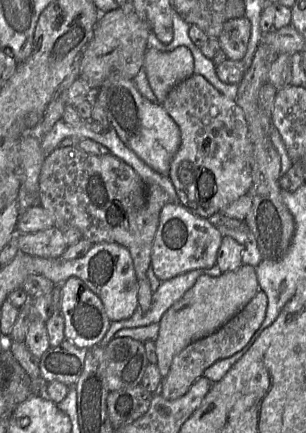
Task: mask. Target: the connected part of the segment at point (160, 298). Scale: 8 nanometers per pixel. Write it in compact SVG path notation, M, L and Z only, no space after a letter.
M215 264L211 268L195 269L162 281L152 294L152 304L148 311L143 312L137 307L133 315L125 320L113 321L96 346L106 347L115 334L123 328L136 328L152 323L159 323L162 315L188 291L202 275L219 276L223 272Z

